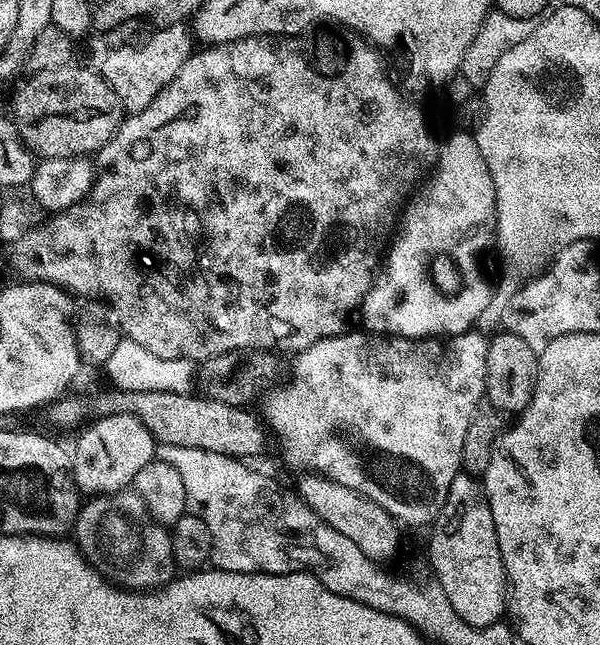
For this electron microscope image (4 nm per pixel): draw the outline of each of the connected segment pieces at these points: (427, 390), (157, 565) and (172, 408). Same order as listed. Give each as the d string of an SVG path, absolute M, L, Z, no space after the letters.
M469 330L447 338L425 338L422 340L407 340L405 336L385 336L383 334L369 334L367 331L345 331L338 336L331 336L325 340L314 342L308 348L295 353L292 364L292 377L285 384L277 388L267 389L268 397L264 400L263 423L267 431L276 435L276 444L280 447L280 456L288 468L303 474L315 474L332 480L335 484L350 486L357 496L365 496L378 506L382 506L401 525L425 524L431 525L440 515L442 506L446 502L446 494L450 494L450 482L461 475L461 460L466 430L469 430L471 420L481 407L486 393L486 354L488 353L489 337L480 330Z
M125 490L81 503L74 543L89 564L113 584L125 590L155 590L174 576L169 533L152 519L136 492Z
M142 390L141 392L100 392L96 396L97 417L128 414L133 416L156 439L157 445L169 448L193 448L210 450L237 458L256 456L264 448L265 427L243 408L235 408L226 402L209 400L203 394L167 392L166 390Z

